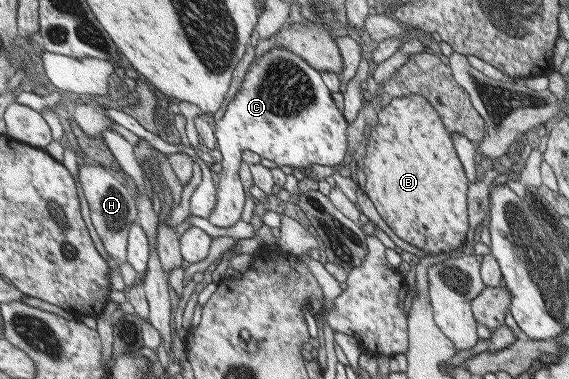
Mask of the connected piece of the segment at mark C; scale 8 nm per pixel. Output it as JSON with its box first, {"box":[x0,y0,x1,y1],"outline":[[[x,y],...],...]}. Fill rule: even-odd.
{"box":[210,47,348,228],"outline":[[[274,47],[268,51],[263,58],[254,62],[249,69],[241,90],[237,93],[235,100],[227,105],[226,116],[215,121],[215,134],[218,138],[218,149],[222,154],[222,170],[217,174],[217,193],[215,210],[210,218],[213,225],[227,228],[235,226],[241,221],[243,210],[245,210],[245,196],[239,186],[239,168],[244,161],[243,154],[251,150],[260,154],[263,158],[273,161],[282,168],[304,168],[308,169],[312,164],[321,166],[335,166],[343,160],[345,148],[348,148],[348,140],[345,140],[345,120],[341,112],[333,106],[331,94],[325,88],[325,84],[319,78],[319,72],[311,64],[305,62],[301,56],[283,47]]]}

